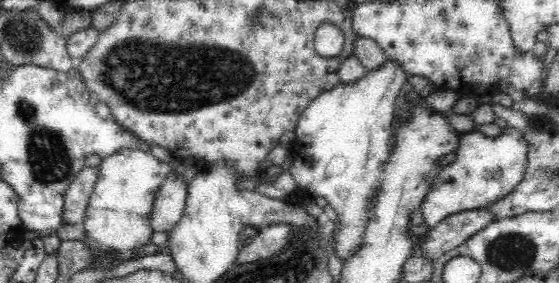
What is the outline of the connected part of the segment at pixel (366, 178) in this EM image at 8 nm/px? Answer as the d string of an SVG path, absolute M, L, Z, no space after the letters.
M386 60L376 71L366 72L353 84L339 83L315 97L300 116L295 127L295 142L292 153L294 166L292 176L297 187L313 199L324 197L330 207L337 213L332 254L338 257L343 265L361 248L366 224L369 222L369 211L379 192L379 185L384 176L386 162L391 154L390 139L394 133L394 113L396 97L406 83L406 72L396 64Z

